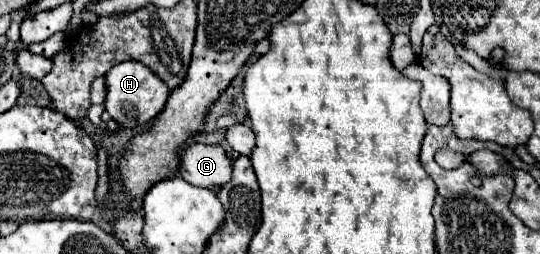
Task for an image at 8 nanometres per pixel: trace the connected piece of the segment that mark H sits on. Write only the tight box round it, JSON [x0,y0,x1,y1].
[105,61,169,127]

